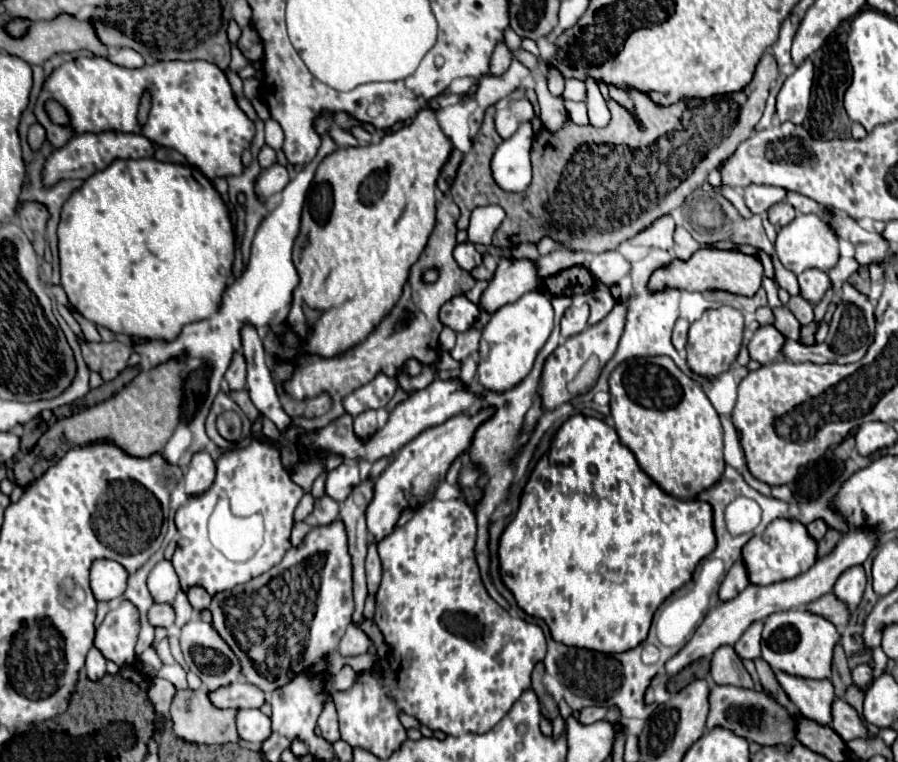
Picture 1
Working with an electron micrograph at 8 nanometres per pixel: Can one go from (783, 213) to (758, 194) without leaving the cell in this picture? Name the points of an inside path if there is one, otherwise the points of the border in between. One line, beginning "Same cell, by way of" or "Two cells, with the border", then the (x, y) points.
Two cells, with the border (766, 215), (766, 212), (769, 210), (769, 207), (776, 206), (777, 203), (784, 202), (784, 200), (786, 200)

